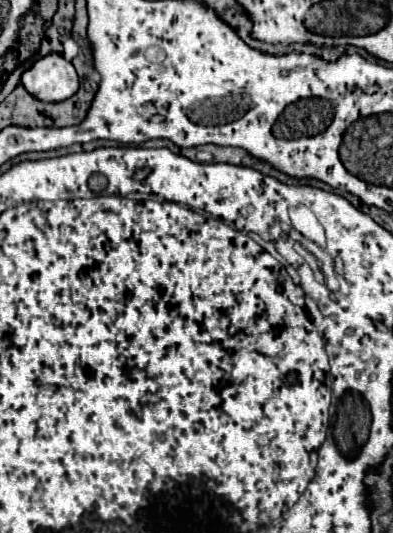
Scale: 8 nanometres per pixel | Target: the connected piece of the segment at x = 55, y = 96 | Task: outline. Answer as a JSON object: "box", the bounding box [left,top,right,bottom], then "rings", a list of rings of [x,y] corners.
{"box":[21,53,79,103],"rings":[[[57,53],[39,59],[23,73],[21,83],[29,95],[43,103],[59,103],[79,91],[79,77],[73,63]]]}

